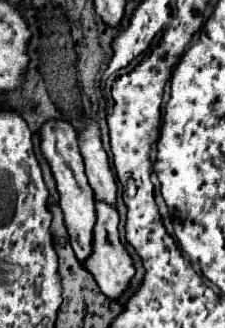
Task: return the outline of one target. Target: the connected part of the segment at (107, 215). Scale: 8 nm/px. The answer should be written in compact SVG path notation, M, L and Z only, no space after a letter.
M96 200L96 224L94 224L94 238L92 238L92 254L88 256L88 260L84 260L84 268L94 276L100 290L110 298L118 298L124 292L124 288L128 286L130 278L134 276L132 260L118 238L118 212L116 212L116 208L112 208L106 202Z

